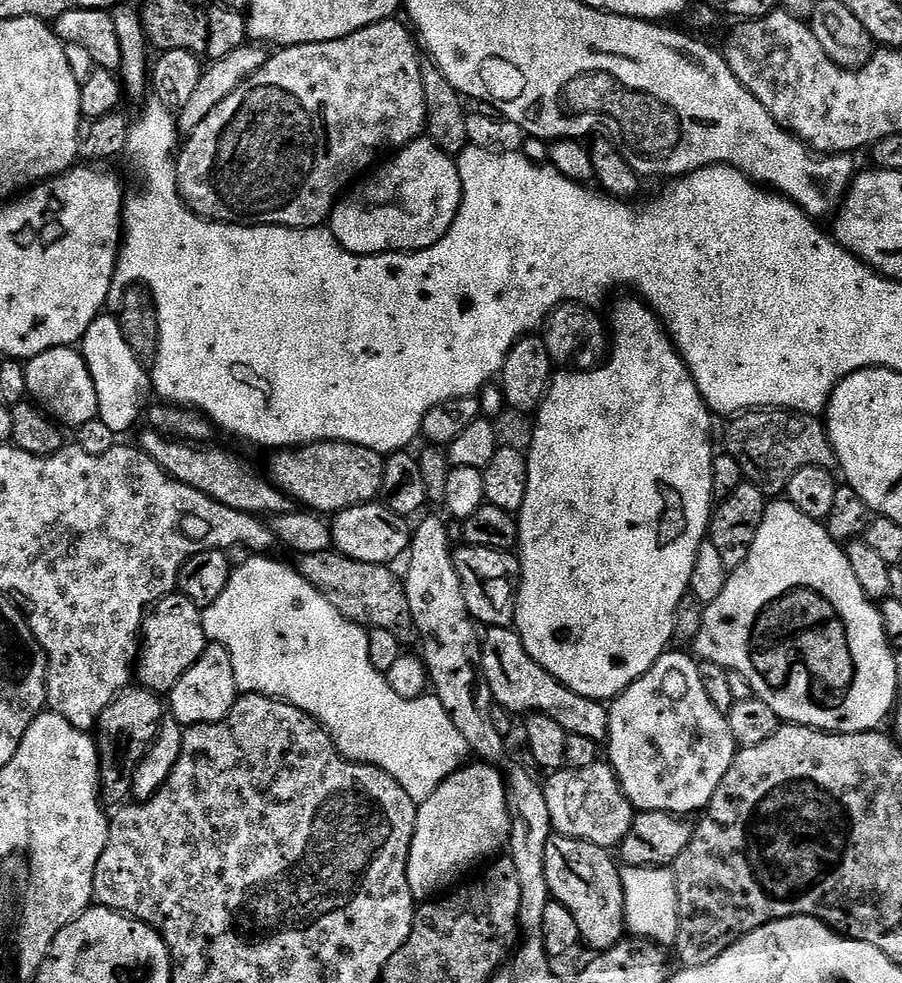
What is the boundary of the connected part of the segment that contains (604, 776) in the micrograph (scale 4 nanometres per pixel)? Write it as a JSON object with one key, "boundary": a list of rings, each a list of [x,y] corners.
{"boundary":[[[597,762],[585,768],[565,767],[551,773],[547,779],[544,793],[555,835],[585,840],[609,850],[619,849],[620,843],[632,829],[634,809],[611,764]]]}

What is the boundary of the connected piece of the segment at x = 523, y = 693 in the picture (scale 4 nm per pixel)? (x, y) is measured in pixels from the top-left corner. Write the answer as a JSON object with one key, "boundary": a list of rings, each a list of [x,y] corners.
{"boundary":[[[515,627],[488,628],[485,633],[480,641],[480,668],[490,686],[492,699],[499,707],[513,714],[541,712],[554,718],[554,722],[558,722],[570,736],[607,741],[608,708],[605,701],[582,698],[582,694],[574,694],[574,690],[542,670],[542,666],[530,658],[526,646],[522,646],[522,638]]]}

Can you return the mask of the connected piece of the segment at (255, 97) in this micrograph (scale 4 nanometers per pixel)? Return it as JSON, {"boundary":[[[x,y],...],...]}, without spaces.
{"boundary":[[[396,18],[383,20],[349,36],[343,36],[341,40],[295,44],[293,48],[273,51],[269,55],[266,66],[262,66],[258,74],[254,74],[242,86],[238,86],[238,90],[234,90],[234,94],[230,94],[226,102],[218,102],[218,106],[214,106],[214,110],[206,114],[202,123],[194,131],[187,133],[185,140],[188,141],[183,141],[176,158],[176,181],[184,205],[206,220],[225,224],[277,224],[279,228],[321,227],[332,215],[332,208],[337,200],[341,199],[342,193],[357,179],[356,172],[367,173],[385,154],[403,148],[405,144],[417,139],[425,131],[427,116],[420,69],[422,56],[409,25],[399,24],[398,21],[399,19]]]}

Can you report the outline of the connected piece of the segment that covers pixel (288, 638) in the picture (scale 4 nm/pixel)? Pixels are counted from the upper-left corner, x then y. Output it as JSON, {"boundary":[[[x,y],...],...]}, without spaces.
{"boundary":[[[256,554],[251,558],[252,560],[248,560],[244,565],[233,567],[232,569],[232,577],[230,578],[230,582],[226,586],[226,590],[222,590],[222,595],[218,597],[218,602],[214,602],[210,605],[209,608],[203,609],[202,615],[204,617],[204,634],[205,637],[211,643],[220,644],[226,651],[230,654],[230,662],[234,666],[234,678],[236,679],[237,689],[241,693],[244,694],[255,694],[258,696],[270,696],[274,700],[284,700],[287,704],[293,704],[294,706],[298,706],[298,710],[302,710],[306,714],[310,714],[311,716],[316,717],[316,721],[321,724],[322,727],[326,729],[328,732],[328,737],[333,740],[336,744],[337,750],[343,754],[347,760],[353,760],[354,762],[358,762],[359,764],[369,764],[370,766],[374,766],[375,768],[381,768],[382,770],[386,770],[386,774],[390,774],[395,780],[398,782],[398,786],[402,786],[402,790],[406,790],[406,794],[410,794],[410,798],[417,802],[421,800],[428,800],[430,798],[430,794],[434,794],[434,790],[438,790],[438,786],[442,786],[442,782],[446,782],[446,778],[450,778],[454,775],[455,772],[460,771],[461,768],[465,767],[466,761],[469,759],[467,756],[470,756],[470,749],[468,743],[466,742],[466,738],[462,738],[462,734],[458,734],[458,726],[454,726],[454,722],[450,718],[450,714],[444,709],[442,706],[442,702],[435,696],[434,694],[425,694],[423,696],[419,696],[418,698],[414,698],[413,700],[407,700],[406,698],[398,698],[398,694],[394,694],[394,690],[390,690],[390,682],[388,681],[387,675],[385,673],[380,672],[374,666],[374,662],[370,662],[370,646],[368,645],[368,632],[365,631],[361,625],[354,623],[352,620],[348,620],[342,614],[338,614],[338,610],[334,610],[334,606],[330,606],[330,602],[326,602],[326,598],[322,598],[322,594],[318,594],[318,590],[314,590],[314,586],[310,586],[310,582],[306,582],[306,578],[302,578],[300,573],[296,571],[295,567],[289,566],[288,568],[284,564],[279,564],[276,560],[268,560],[272,558],[265,558],[263,555]]]}

